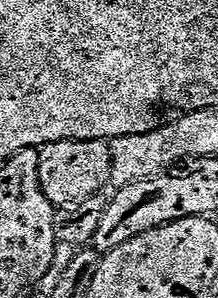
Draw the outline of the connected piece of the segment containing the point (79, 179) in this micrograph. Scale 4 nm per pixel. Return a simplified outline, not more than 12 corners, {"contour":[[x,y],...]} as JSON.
{"contour":[[104,139],[41,148],[40,185],[59,212],[110,181]]}

